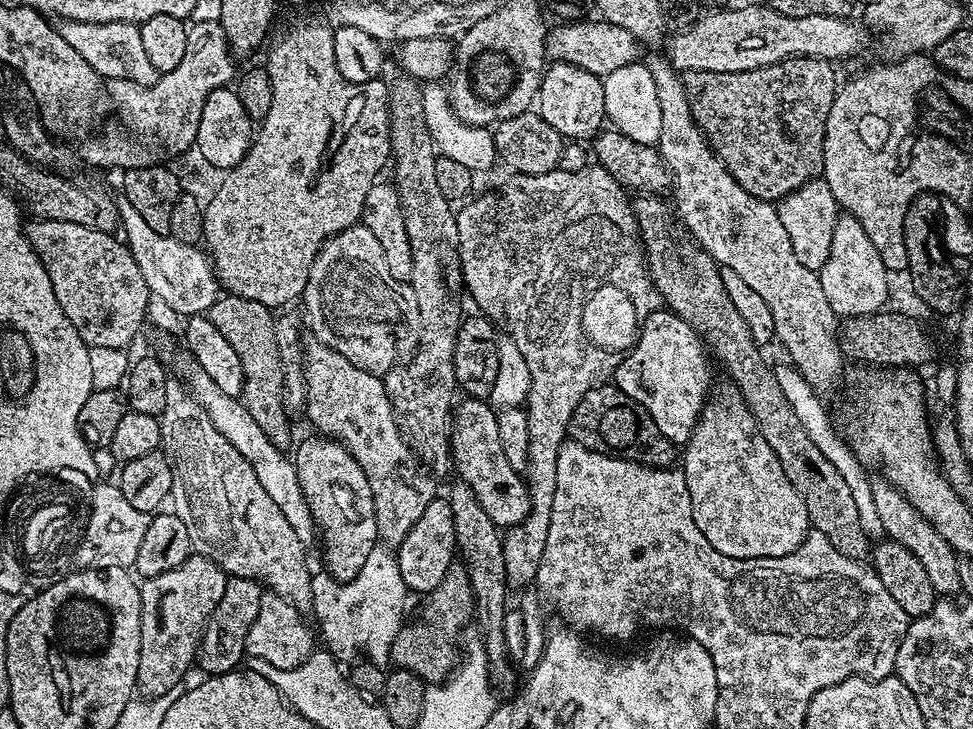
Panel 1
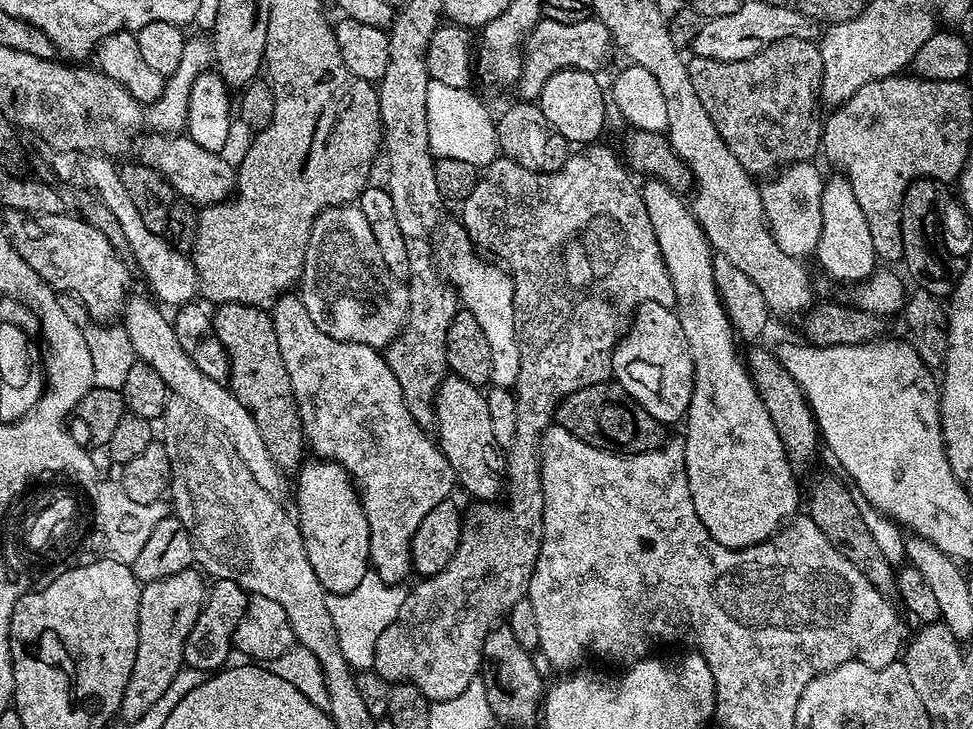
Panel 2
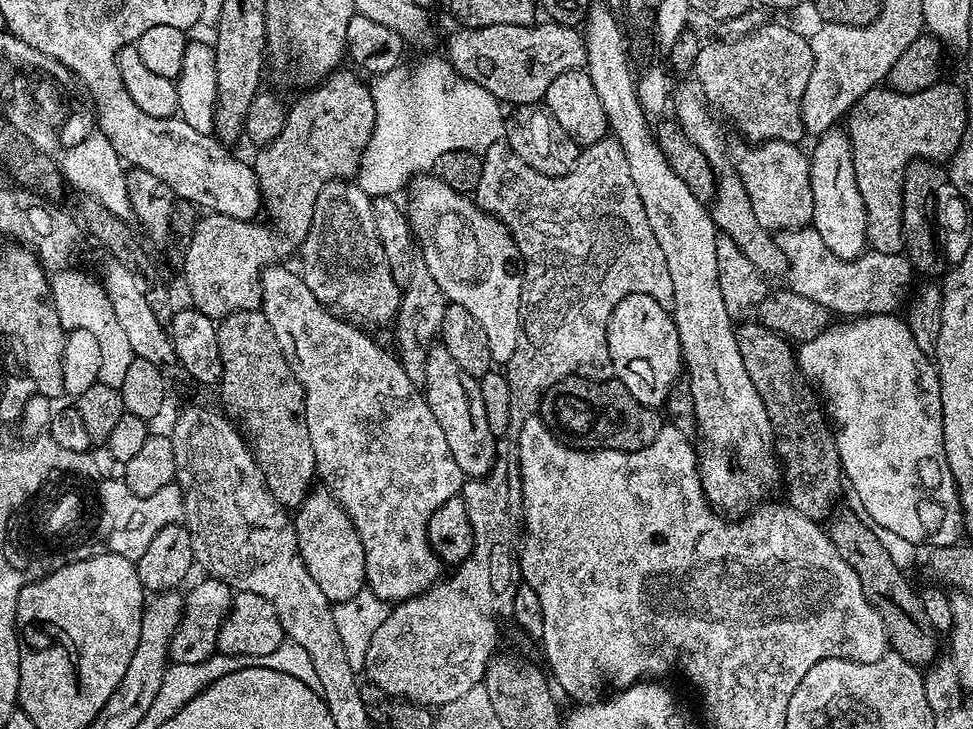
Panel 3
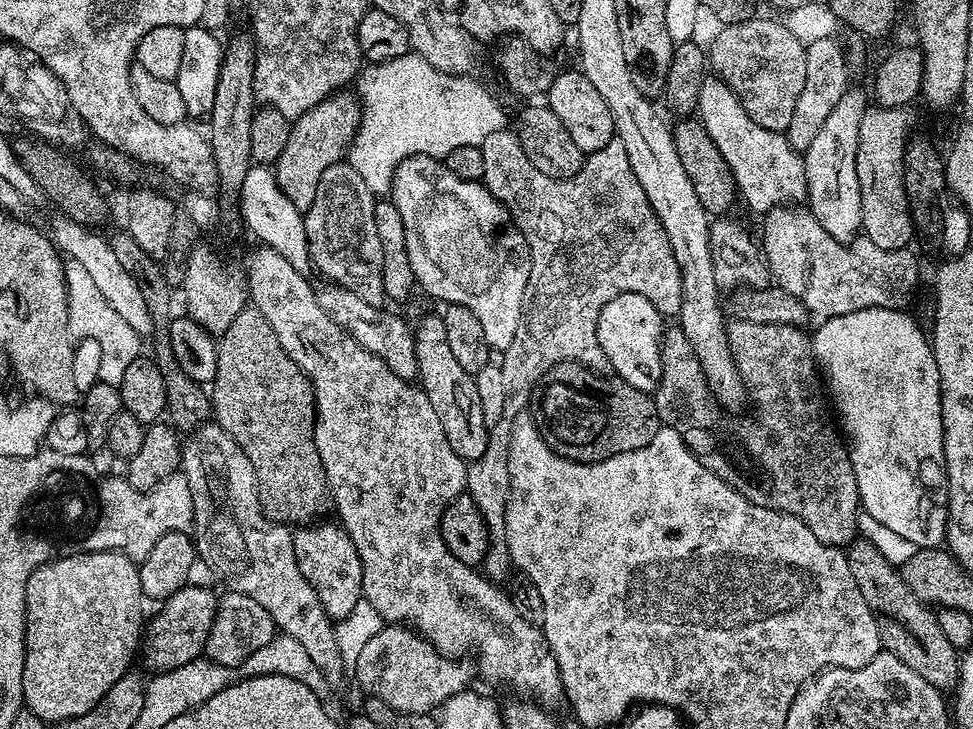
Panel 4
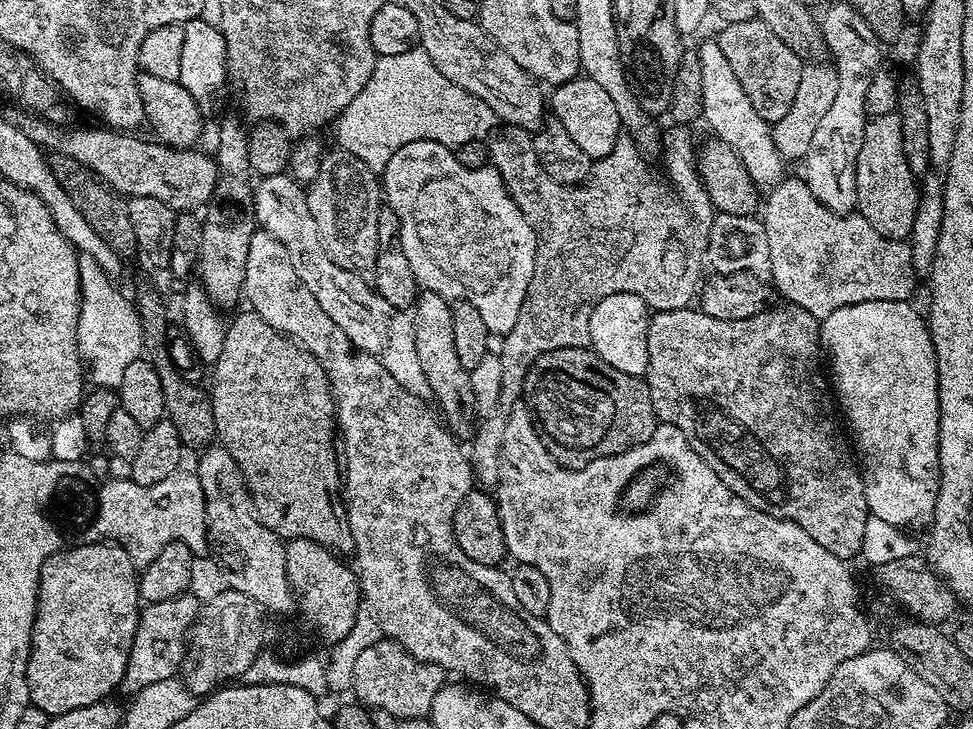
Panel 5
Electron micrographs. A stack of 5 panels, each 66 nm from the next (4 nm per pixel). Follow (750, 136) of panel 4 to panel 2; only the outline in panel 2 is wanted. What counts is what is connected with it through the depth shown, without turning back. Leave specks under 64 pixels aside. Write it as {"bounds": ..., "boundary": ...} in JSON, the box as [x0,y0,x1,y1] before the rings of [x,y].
{"bounds":[760,162,826,257],"boundary":[[[812,162],[789,164],[779,174],[773,175],[767,181],[768,185],[763,185],[760,188],[760,197],[764,207],[764,217],[768,219],[768,228],[772,232],[773,238],[778,242],[778,246],[782,246],[782,250],[787,256],[811,257],[822,238],[822,190],[826,176],[825,173],[820,173],[814,165],[815,163]]]}

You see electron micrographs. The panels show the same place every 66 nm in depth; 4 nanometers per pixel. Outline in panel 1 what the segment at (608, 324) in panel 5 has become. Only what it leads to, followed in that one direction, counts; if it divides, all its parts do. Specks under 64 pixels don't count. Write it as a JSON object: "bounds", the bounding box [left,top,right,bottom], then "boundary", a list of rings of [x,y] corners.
{"bounds":[614,310,713,446],"boundary":[[[657,310],[642,321],[635,344],[614,368],[615,387],[647,410],[654,418],[654,426],[666,434],[673,446],[687,444],[713,387],[712,368],[704,352],[704,340],[687,322],[673,312]]]}

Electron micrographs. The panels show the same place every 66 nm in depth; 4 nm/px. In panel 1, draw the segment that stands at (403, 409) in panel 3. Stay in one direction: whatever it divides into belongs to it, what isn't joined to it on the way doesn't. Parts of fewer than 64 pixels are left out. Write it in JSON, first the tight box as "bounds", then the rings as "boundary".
{"bounds":[302,342,437,546],"boundary":[[[319,342],[302,352],[302,367],[304,370],[304,398],[308,420],[313,424],[319,435],[327,436],[338,443],[362,466],[366,474],[366,482],[370,482],[370,494],[374,494],[374,514],[378,522],[379,543],[398,546],[406,534],[410,534],[410,526],[418,522],[422,510],[430,506],[432,500],[437,499],[436,484],[431,480],[429,469],[420,463],[416,453],[412,451],[405,435],[396,423],[396,416],[392,412],[392,404],[388,401],[388,392],[384,388],[383,379],[375,372],[362,370],[350,362],[333,348],[328,348]]]}

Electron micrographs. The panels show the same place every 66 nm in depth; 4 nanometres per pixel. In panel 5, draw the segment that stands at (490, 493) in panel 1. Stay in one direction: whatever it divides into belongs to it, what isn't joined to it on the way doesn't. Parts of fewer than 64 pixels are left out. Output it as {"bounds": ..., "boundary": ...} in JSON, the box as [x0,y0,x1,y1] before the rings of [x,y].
{"bounds":[410,291,478,438],"boundary":[[[421,291],[416,297],[410,315],[414,326],[415,349],[418,350],[419,364],[422,365],[423,373],[426,374],[427,381],[430,382],[431,399],[434,404],[436,402],[435,407],[448,431],[457,438],[468,438],[474,431],[478,417],[474,406],[474,392],[470,390],[470,372],[466,370],[466,366],[462,366],[462,362],[458,362],[458,353],[454,346],[454,322],[450,319],[451,313],[452,305],[445,296]]]}

